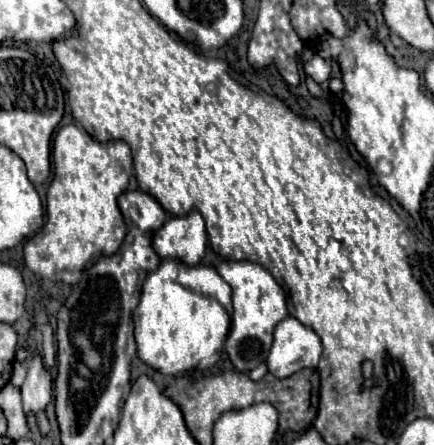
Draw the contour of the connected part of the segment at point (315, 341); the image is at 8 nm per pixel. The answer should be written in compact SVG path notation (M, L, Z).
M286 318L276 326L266 366L276 378L288 378L302 368L314 368L320 354L322 344L316 332L302 326L296 318Z

